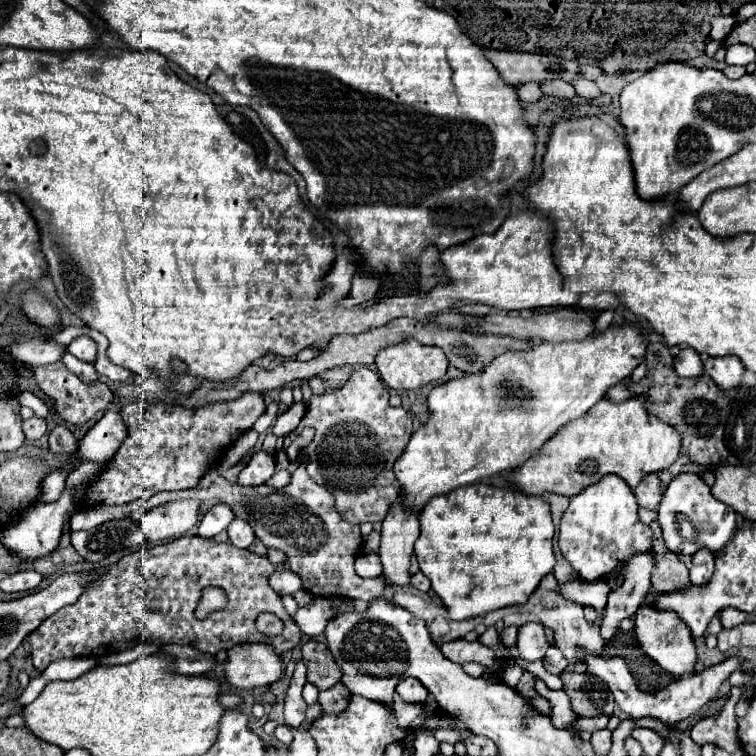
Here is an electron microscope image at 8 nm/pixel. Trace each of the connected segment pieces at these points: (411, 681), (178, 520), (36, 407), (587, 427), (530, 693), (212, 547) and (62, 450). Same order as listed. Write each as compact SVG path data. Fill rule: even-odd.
M405 678L405 680L401 680L401 682L397 684L397 694L399 694L405 702L411 702L411 704L415 704L415 702L425 702L427 696L429 696L427 688L425 688L419 680L415 680L415 678Z
M175 500L141 514L135 512L133 518L139 520L149 542L163 542L187 534L197 522L199 506L201 500Z
M23 392L21 396L19 396L19 402L23 404L23 406L29 406L39 418L45 418L47 414L49 414L49 410L47 410L47 406L35 396L35 394L31 394L31 392Z
M629 398L623 404L601 400L587 416L563 426L561 432L547 440L547 444L527 460L527 464L511 472L507 480L531 496L549 492L573 498L607 474L617 474L635 488L643 476L669 468L681 450L681 436L675 434L675 428L649 416L645 406L647 400L643 398Z
M525 670L525 672L523 672L523 676L521 676L521 680L517 682L515 690L517 690L517 692L525 698L525 700L531 700L531 698L535 698L535 696L537 696L537 690L535 690L535 680L537 680L537 676Z
M183 536L175 542L135 552L109 566L103 578L91 584L75 604L61 608L29 634L31 662L35 670L43 672L59 658L107 656L141 642L183 644L207 654L217 654L219 650L243 642L269 642L279 654L285 654L297 646L301 630L285 612L281 596L267 584L267 578L275 568L277 566L265 556L239 550L229 542L221 544L201 536ZM207 586L225 590L227 606L197 620L195 608ZM261 612L271 612L281 618L285 630L279 636L269 634L267 640L267 636L255 626Z
M55 426L51 432L49 432L49 452L53 454L73 454L75 452L75 438L73 434L65 428L65 426Z

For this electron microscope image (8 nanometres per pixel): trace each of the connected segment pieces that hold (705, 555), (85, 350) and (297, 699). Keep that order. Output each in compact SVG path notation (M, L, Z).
M699 550L693 556L693 566L691 566L691 582L693 584L705 584L713 576L713 558L709 550Z
M79 336L69 344L69 352L73 356L77 356L79 360L93 364L95 358L97 358L97 344L87 336Z
M299 660L295 674L291 678L291 686L289 686L287 696L285 696L285 724L291 726L291 728L297 728L305 720L307 704L301 696L301 690L303 690L303 684L305 684L305 672L307 672L307 668Z

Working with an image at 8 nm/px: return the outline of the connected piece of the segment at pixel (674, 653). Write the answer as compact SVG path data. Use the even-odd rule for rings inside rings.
M645 600L635 614L635 634L641 642L641 648L667 672L671 672L673 676L683 676L685 672L693 672L695 664L697 664L697 652L695 652L695 642L691 638L691 630L687 628L687 624L683 624L679 620L679 616L675 616L675 612L655 612L655 608L651 608L651 602Z

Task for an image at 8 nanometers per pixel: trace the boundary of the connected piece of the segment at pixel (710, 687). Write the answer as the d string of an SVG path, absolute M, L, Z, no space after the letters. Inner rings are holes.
M589 656L587 660L587 672L603 678L613 696L615 696L615 702L617 706L633 720L639 720L639 718L655 718L655 720L661 720L665 726L673 726L689 716L693 716L697 710L701 710L719 690L719 686L729 678L731 672L735 670L741 670L743 668L743 662L739 658L729 658L717 666L711 666L699 674L693 674L689 678L681 678L673 684L669 684L665 690L659 690L657 694L649 694L649 692L643 692L637 688L633 676L629 674L627 670L627 664L623 658L597 658L597 656Z

